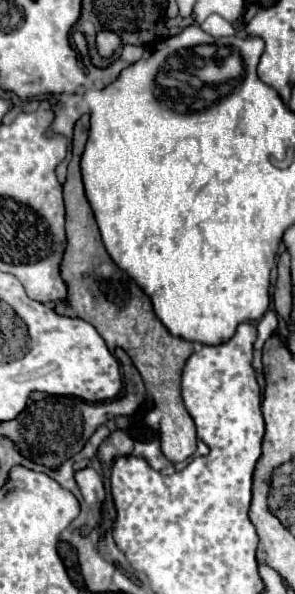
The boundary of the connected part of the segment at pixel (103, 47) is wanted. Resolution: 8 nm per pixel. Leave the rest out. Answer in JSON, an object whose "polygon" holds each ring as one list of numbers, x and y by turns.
{"polygon":[[110,31,98,33,98,53,106,59,116,53,120,43,122,43,122,39,118,39,118,33,110,33]]}

